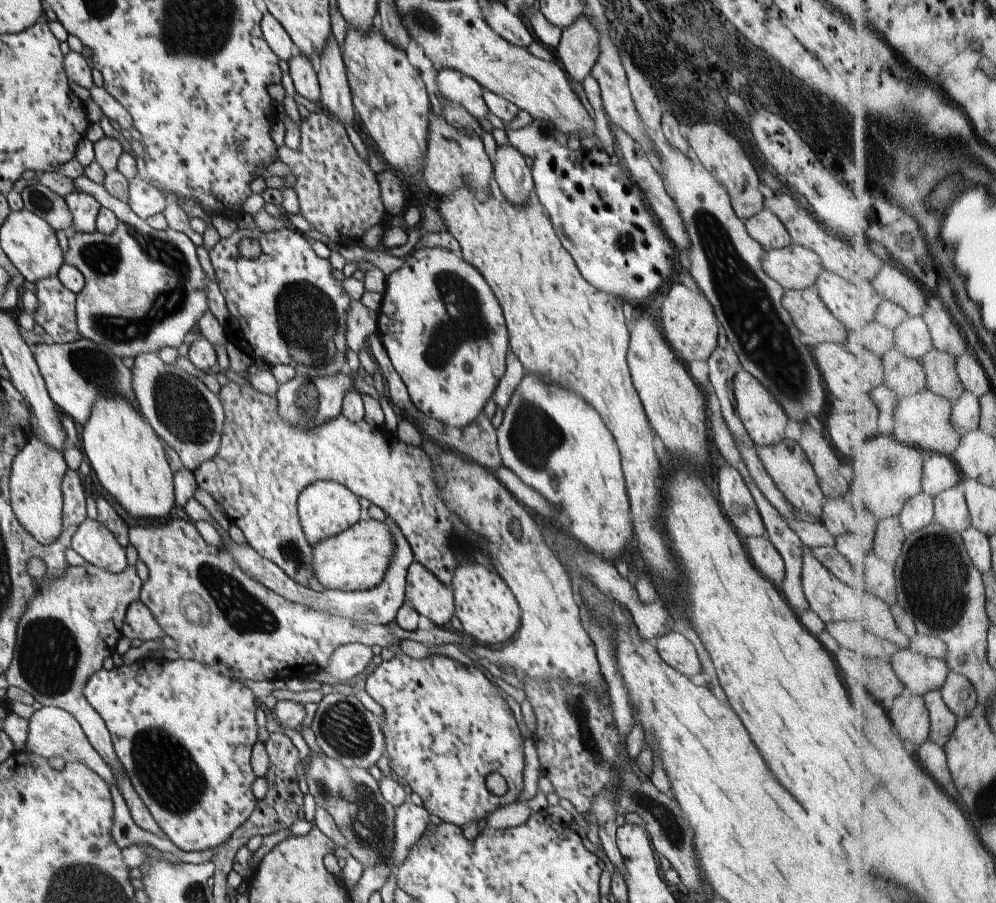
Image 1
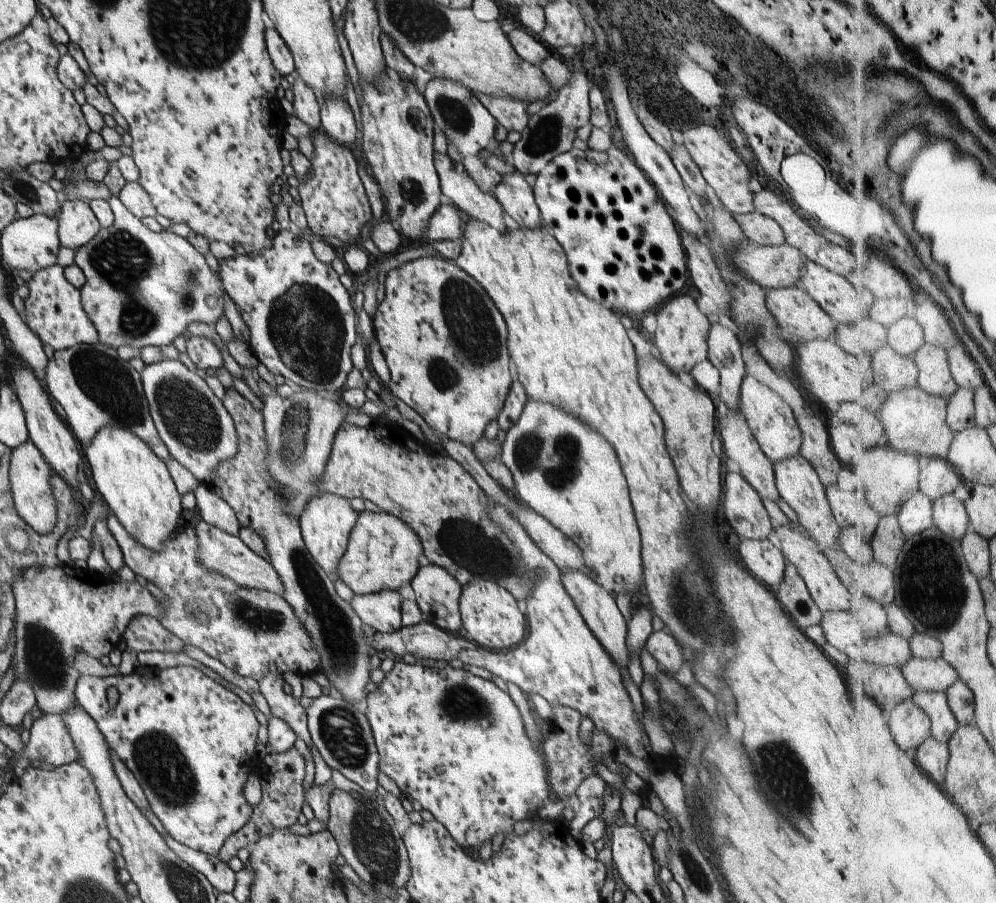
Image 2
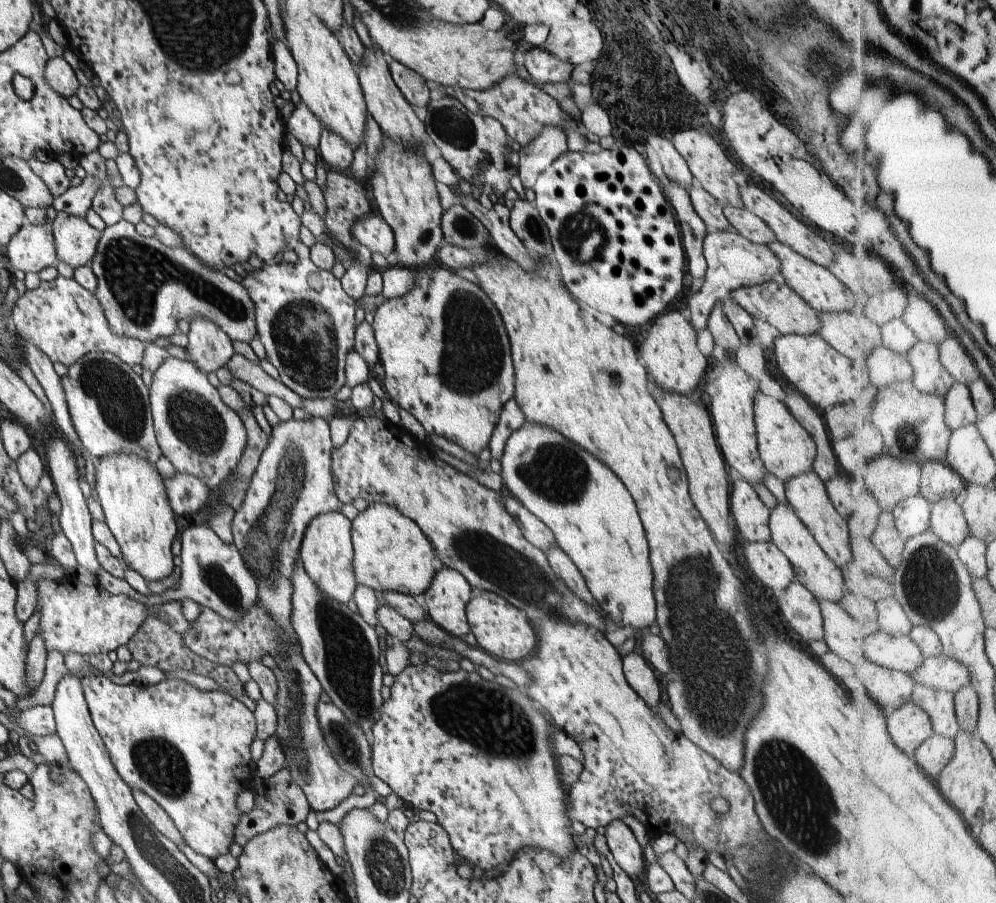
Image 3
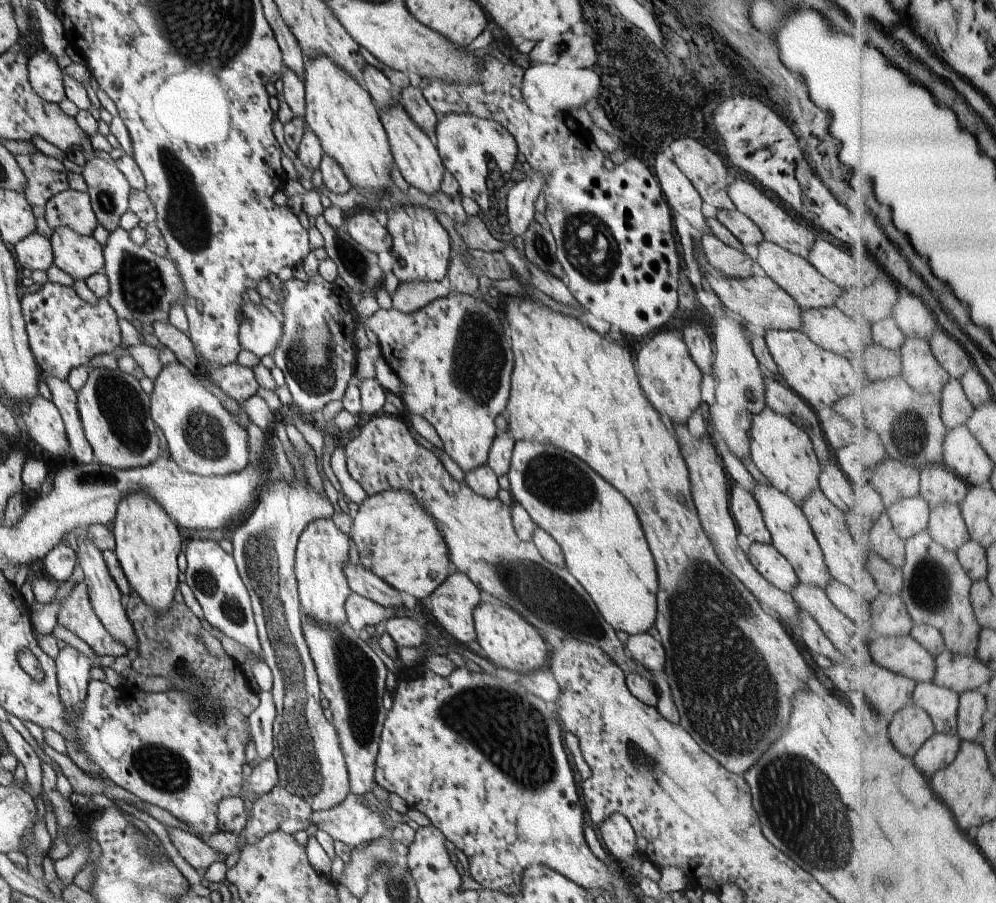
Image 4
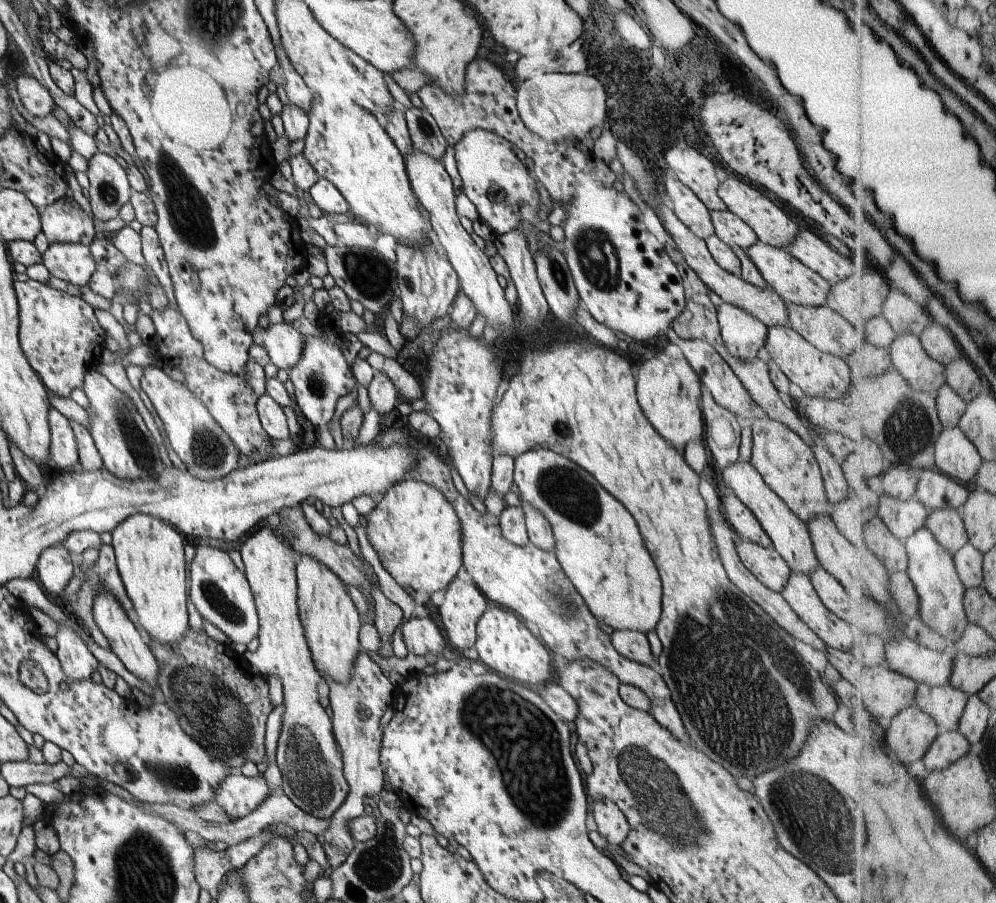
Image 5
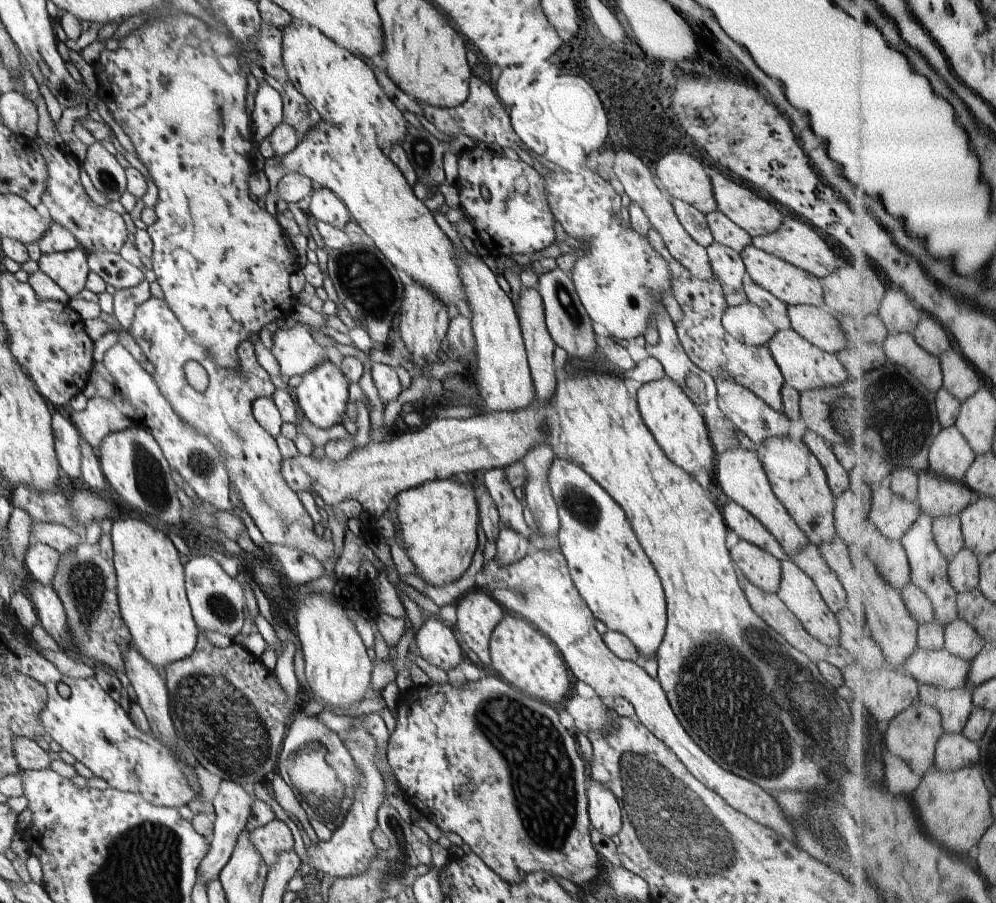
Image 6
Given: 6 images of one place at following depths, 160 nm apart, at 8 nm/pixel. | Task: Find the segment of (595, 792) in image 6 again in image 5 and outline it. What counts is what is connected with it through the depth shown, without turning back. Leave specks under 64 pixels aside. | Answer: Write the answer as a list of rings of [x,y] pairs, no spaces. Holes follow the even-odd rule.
[[[609,799],[594,802],[592,816],[597,831],[606,838],[612,848],[622,846],[631,829],[625,814]]]

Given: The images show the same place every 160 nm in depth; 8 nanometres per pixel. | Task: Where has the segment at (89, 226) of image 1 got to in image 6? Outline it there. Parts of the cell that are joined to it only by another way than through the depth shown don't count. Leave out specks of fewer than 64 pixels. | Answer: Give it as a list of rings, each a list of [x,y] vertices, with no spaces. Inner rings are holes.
[[[82,246],[69,251],[41,253],[38,260],[39,269],[50,276],[72,299],[85,288],[90,272],[87,255]]]

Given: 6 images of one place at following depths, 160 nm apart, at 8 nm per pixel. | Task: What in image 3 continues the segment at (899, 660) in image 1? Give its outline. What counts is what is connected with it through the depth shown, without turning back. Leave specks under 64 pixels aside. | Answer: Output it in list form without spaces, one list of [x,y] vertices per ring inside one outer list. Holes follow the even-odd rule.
[[[946,654],[926,659],[914,677],[918,684],[955,693],[973,684],[972,671]]]

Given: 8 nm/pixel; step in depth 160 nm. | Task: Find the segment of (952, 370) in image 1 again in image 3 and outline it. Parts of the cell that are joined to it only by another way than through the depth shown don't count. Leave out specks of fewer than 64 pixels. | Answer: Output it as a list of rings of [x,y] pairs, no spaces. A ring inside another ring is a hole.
[[[921,340],[908,356],[917,370],[914,381],[918,388],[946,397],[955,387],[957,378],[942,360],[941,344]]]

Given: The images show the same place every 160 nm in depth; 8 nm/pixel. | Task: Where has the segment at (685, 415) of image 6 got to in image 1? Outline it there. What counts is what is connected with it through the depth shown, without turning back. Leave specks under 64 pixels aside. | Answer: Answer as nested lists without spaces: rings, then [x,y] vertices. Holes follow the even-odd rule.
[[[674,280],[668,288],[664,302],[662,302],[660,314],[662,319],[661,332],[678,358],[686,360],[684,363],[708,360],[708,357],[718,346],[718,319],[712,305],[704,295],[700,292],[694,292],[694,290]]]

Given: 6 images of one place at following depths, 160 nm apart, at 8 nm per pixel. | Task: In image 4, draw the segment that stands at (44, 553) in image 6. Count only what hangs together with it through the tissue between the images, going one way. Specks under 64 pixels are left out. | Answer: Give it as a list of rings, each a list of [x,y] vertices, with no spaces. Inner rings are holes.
[[[60,542],[44,556],[42,573],[56,584],[68,580],[76,568],[77,554],[70,545]]]

